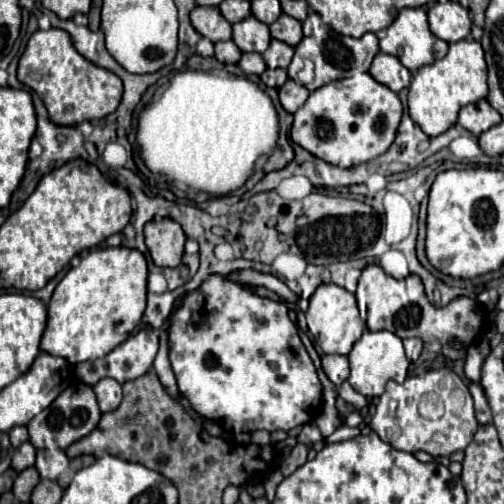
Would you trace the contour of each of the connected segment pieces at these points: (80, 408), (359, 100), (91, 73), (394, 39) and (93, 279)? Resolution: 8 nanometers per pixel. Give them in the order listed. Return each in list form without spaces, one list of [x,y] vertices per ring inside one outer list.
[[[79,382],[79,384],[69,386],[67,390],[63,390],[63,394],[59,394],[59,398],[55,398],[55,402],[51,402],[51,406],[47,406],[39,416],[35,416],[27,424],[27,428],[29,428],[29,442],[37,450],[41,450],[41,448],[55,448],[55,446],[65,450],[67,446],[77,442],[79,438],[83,438],[91,430],[95,430],[99,418],[101,418],[101,410],[97,406],[97,398],[95,398],[91,386]]]
[[[368,71],[361,72],[311,92],[307,102],[293,114],[291,140],[327,164],[351,168],[377,158],[391,146],[401,114],[399,96],[375,82]]]
[[[57,28],[37,30],[29,38],[27,48],[19,58],[17,78],[19,82],[27,84],[31,90],[37,92],[37,96],[47,106],[51,122],[55,122],[57,126],[75,126],[85,120],[91,122],[105,118],[107,114],[117,110],[123,94],[121,80],[113,72],[85,60],[73,48],[69,34]]]
[[[403,8],[397,20],[379,34],[381,52],[397,56],[409,72],[435,62],[433,42],[423,8]]]
[[[97,248],[81,258],[79,266],[71,268],[57,284],[47,304],[47,328],[41,338],[41,350],[51,356],[61,356],[69,364],[87,362],[107,356],[115,346],[125,342],[133,328],[141,322],[147,298],[147,260],[139,250],[131,248]]]

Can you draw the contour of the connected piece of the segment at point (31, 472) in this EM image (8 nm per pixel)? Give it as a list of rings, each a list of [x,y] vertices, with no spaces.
[[[27,468],[23,472],[19,472],[19,476],[15,478],[13,482],[13,496],[19,500],[19,502],[29,502],[31,498],[31,492],[33,488],[39,484],[39,474],[35,468]]]

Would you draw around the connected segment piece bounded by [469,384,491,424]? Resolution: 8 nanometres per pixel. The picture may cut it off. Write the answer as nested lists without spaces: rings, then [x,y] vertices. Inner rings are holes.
[[[469,384],[469,390],[471,390],[471,396],[475,400],[475,412],[477,412],[479,424],[491,424],[491,408],[487,404],[487,398],[485,398],[481,386],[479,384]]]

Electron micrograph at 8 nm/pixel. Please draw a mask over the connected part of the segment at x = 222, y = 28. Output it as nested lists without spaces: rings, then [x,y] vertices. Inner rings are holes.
[[[195,6],[191,12],[191,24],[195,30],[211,42],[231,40],[231,24],[211,6]]]

